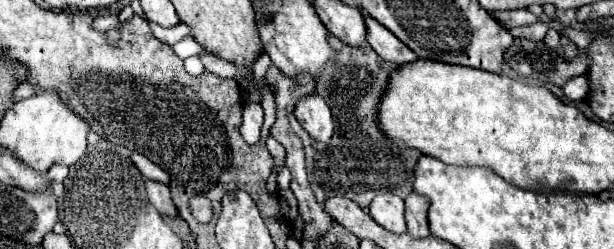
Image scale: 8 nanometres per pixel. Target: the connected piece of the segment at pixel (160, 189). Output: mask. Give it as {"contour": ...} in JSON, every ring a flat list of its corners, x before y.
{"contour":[[146,180,146,192,148,192,148,200,156,206,156,210,164,216,170,216,170,218,176,218,180,216,178,214,178,208,174,206,172,198,170,198,170,188,164,186,164,184,156,184,152,180]]}

